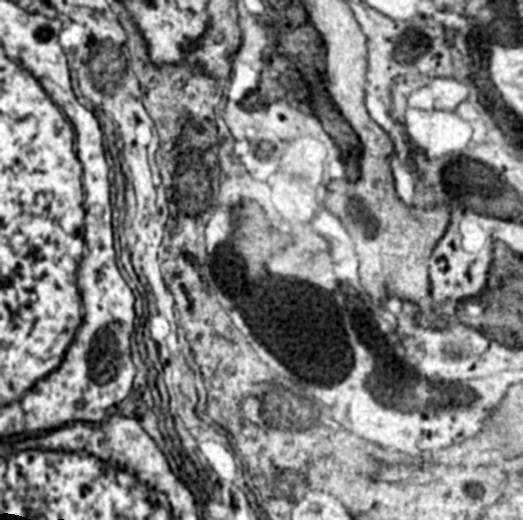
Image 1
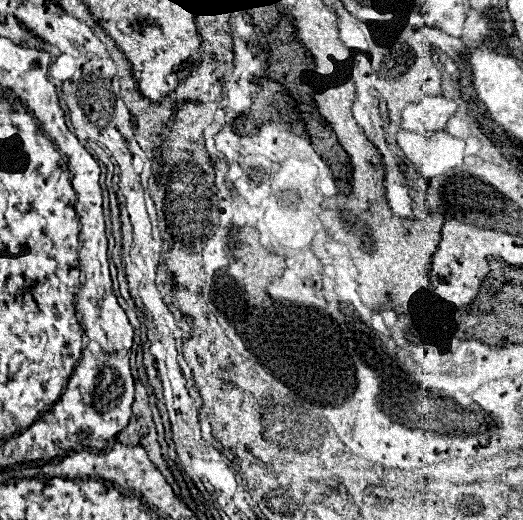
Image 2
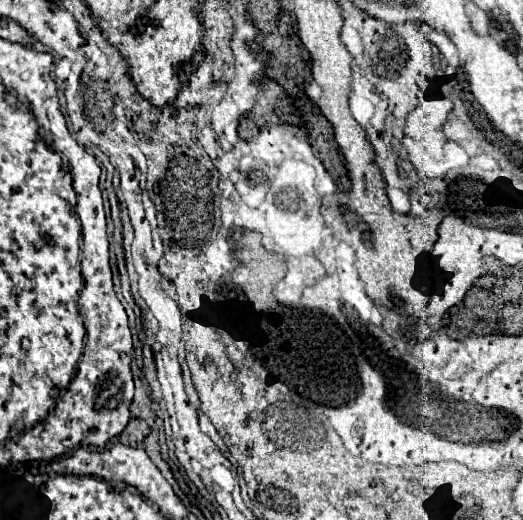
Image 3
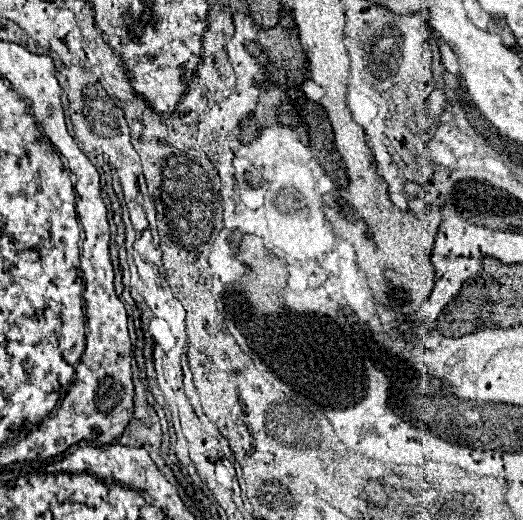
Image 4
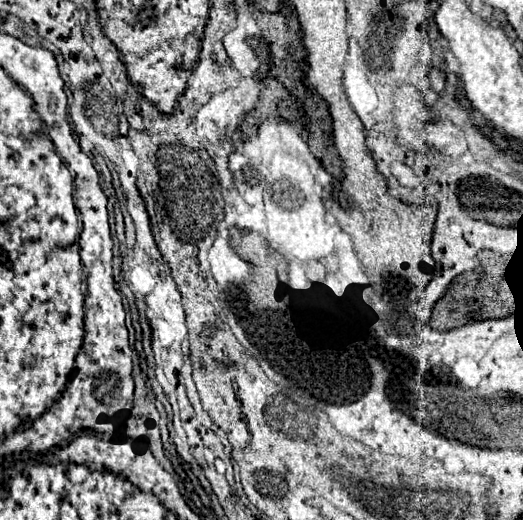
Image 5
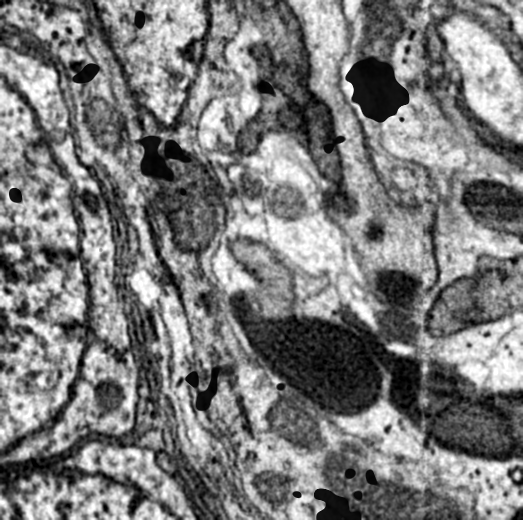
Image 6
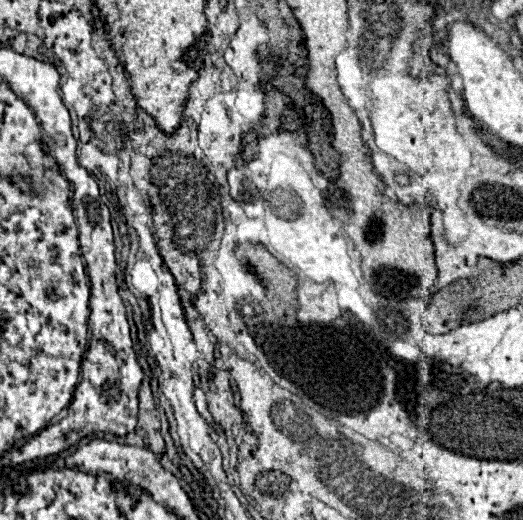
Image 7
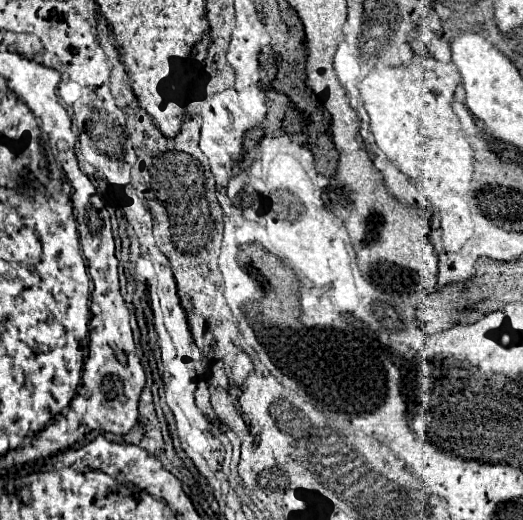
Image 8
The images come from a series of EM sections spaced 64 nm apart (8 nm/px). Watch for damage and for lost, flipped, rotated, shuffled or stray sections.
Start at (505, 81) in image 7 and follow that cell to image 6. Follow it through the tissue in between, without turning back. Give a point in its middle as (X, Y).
(495, 89)

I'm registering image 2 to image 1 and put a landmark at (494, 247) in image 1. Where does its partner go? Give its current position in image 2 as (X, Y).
(490, 260)

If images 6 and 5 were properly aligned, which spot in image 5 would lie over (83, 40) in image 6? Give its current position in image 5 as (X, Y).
(83, 31)

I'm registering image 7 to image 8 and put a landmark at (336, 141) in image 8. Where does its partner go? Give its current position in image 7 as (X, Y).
(336, 141)

